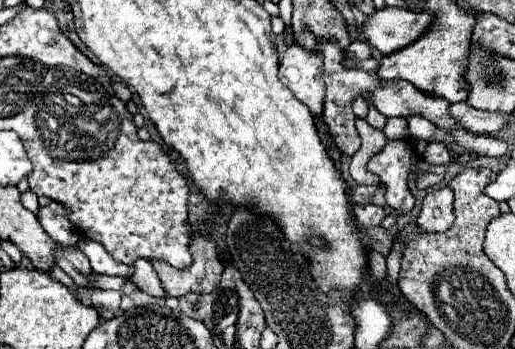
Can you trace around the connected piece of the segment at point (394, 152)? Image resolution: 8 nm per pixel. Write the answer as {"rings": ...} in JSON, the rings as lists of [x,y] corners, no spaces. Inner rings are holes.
{"rings":[[[387,141],[385,149],[369,161],[369,171],[375,173],[387,187],[385,201],[397,213],[405,215],[413,209],[415,199],[407,189],[409,173],[415,173],[415,163],[421,161],[409,141]]]}

